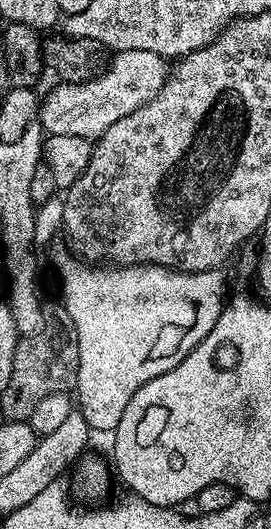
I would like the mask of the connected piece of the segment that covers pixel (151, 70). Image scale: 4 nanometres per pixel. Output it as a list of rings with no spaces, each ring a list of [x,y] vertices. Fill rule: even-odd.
[[[121,50],[109,61],[108,68],[88,82],[61,81],[38,106],[38,121],[45,135],[101,138],[118,120],[130,116],[134,108],[142,108],[163,88],[170,73],[169,63],[162,56],[145,50]]]

